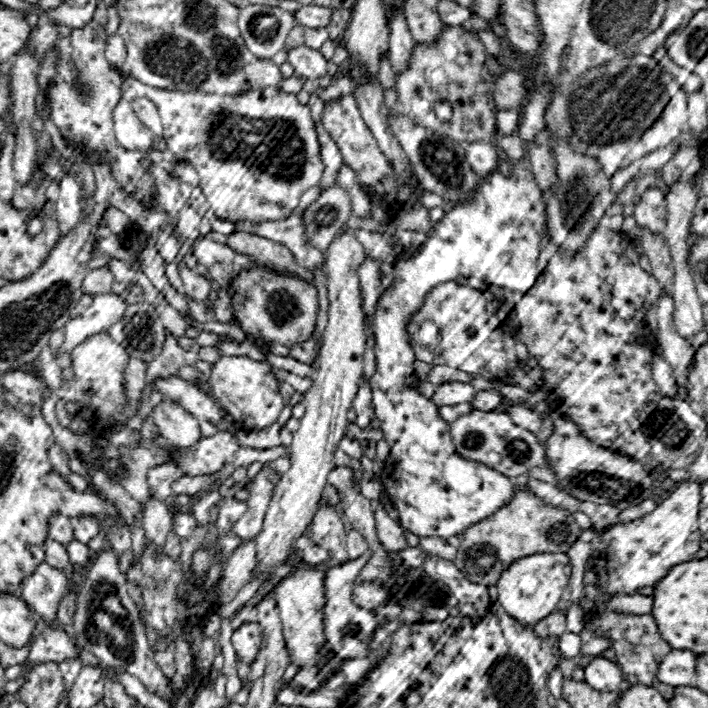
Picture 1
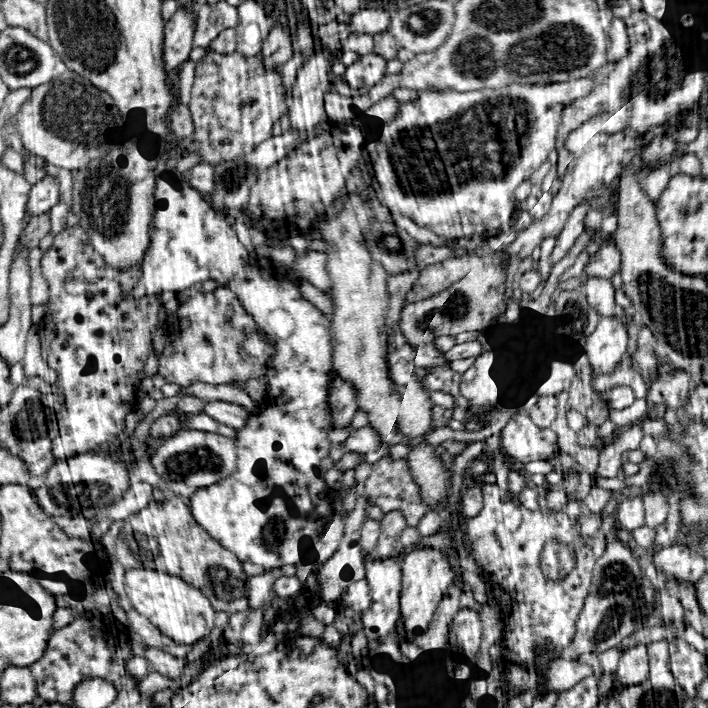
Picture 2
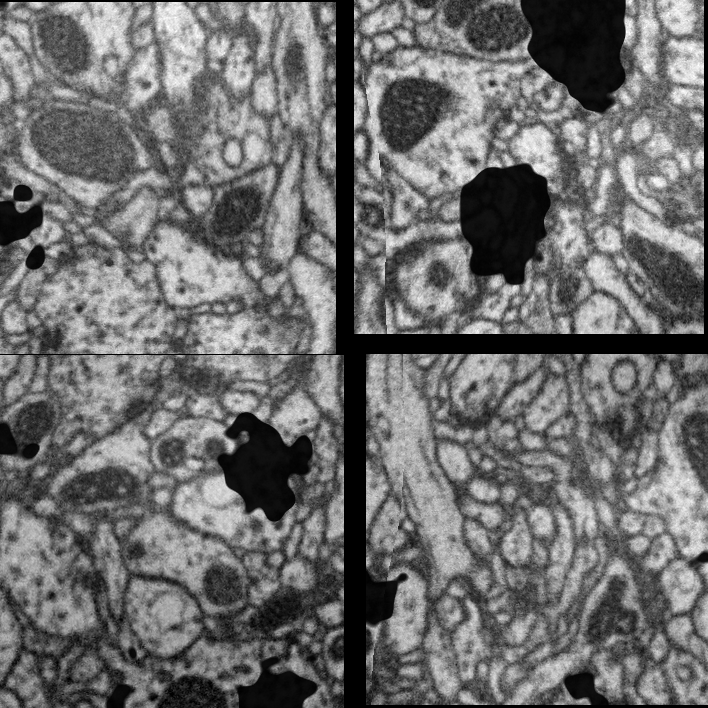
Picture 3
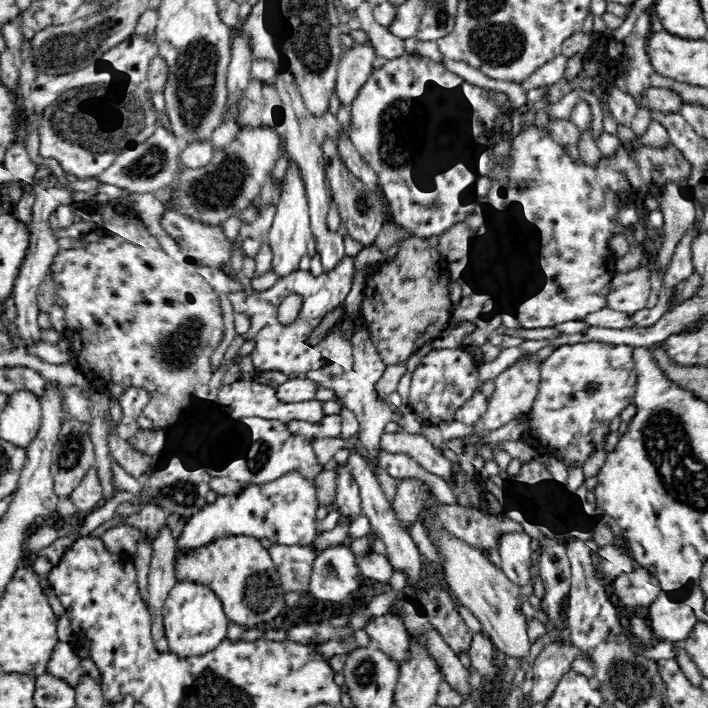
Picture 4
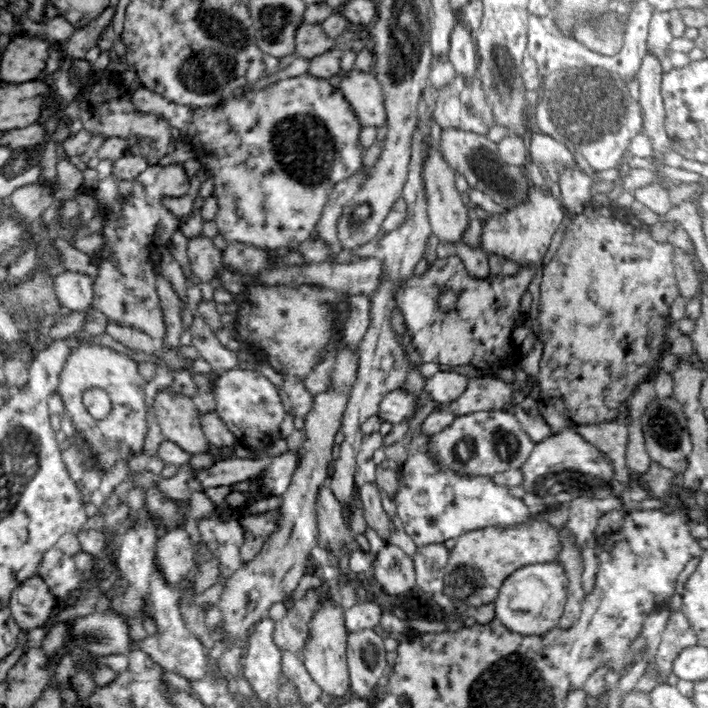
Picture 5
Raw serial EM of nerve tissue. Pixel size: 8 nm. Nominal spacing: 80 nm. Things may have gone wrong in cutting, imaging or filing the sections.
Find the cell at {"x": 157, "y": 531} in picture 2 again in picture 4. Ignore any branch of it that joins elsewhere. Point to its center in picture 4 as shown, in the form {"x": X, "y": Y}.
{"x": 246, "y": 582}

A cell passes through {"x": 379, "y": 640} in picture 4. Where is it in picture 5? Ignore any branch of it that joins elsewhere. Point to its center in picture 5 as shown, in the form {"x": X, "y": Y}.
{"x": 363, "y": 617}

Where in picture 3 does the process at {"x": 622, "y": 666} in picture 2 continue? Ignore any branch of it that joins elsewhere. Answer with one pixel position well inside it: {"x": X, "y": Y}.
{"x": 653, "y": 685}

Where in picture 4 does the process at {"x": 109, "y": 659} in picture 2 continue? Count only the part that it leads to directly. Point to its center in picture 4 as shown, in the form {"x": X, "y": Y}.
{"x": 65, "y": 663}

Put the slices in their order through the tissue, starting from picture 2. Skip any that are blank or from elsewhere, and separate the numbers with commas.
2, 1, 3, 5, 4

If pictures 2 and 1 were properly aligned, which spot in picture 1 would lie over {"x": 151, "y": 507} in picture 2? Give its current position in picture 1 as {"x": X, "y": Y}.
{"x": 547, "y": 491}

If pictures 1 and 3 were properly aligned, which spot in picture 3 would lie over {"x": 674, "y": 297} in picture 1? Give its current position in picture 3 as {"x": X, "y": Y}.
{"x": 24, "y": 299}

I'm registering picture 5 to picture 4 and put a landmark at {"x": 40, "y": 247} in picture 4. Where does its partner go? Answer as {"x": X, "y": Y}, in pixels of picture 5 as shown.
{"x": 683, "y": 239}

